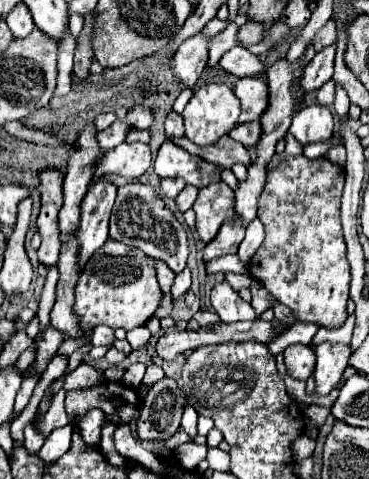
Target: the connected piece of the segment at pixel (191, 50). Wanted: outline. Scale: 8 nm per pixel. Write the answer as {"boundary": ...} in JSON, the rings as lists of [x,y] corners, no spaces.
{"boundary":[[[202,34],[188,38],[172,58],[172,72],[184,88],[194,88],[208,64],[208,40]]]}

